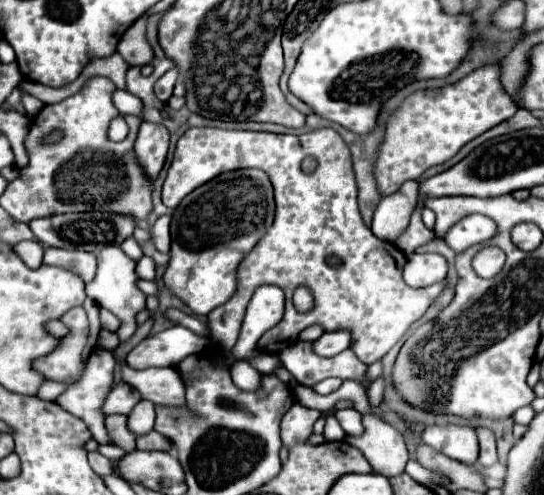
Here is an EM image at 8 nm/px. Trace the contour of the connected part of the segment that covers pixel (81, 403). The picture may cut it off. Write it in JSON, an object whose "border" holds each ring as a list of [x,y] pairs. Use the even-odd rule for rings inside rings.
{"border":[[[96,348],[89,356],[88,361],[86,361],[86,367],[84,367],[84,373],[78,381],[74,381],[56,401],[62,409],[66,409],[68,413],[80,417],[88,429],[92,431],[94,439],[102,445],[114,445],[106,433],[106,427],[104,427],[104,413],[102,413],[102,405],[114,385],[114,367],[116,367],[116,362],[113,354],[105,349]]]}

